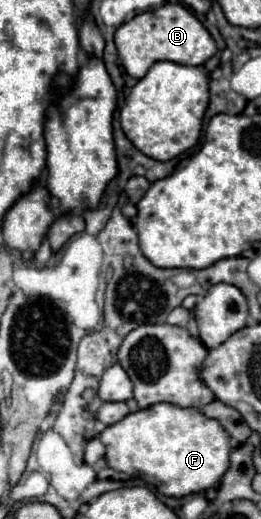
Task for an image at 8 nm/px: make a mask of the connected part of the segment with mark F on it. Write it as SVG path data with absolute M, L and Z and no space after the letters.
M159 402L107 426L99 440L107 448L105 460L113 470L141 476L143 480L153 482L165 496L183 498L217 486L229 468L229 434L217 420L207 418L199 408L181 408L169 402Z

